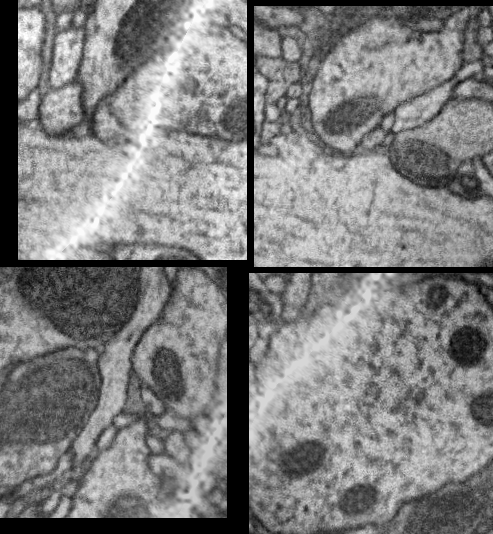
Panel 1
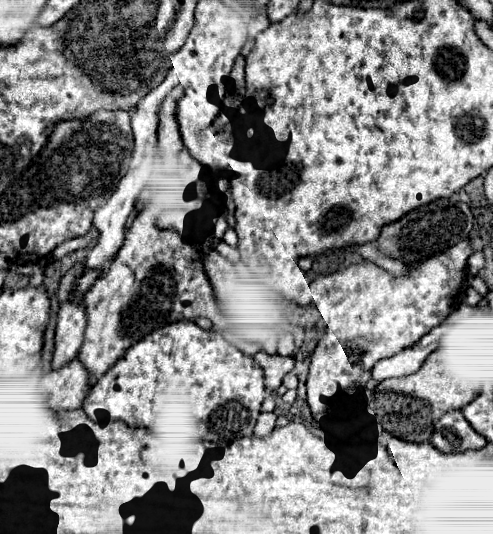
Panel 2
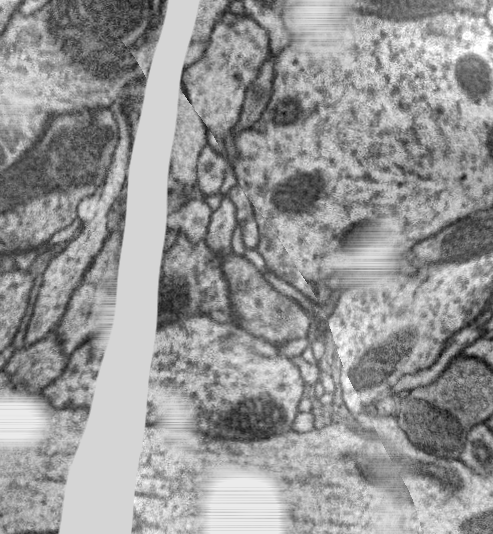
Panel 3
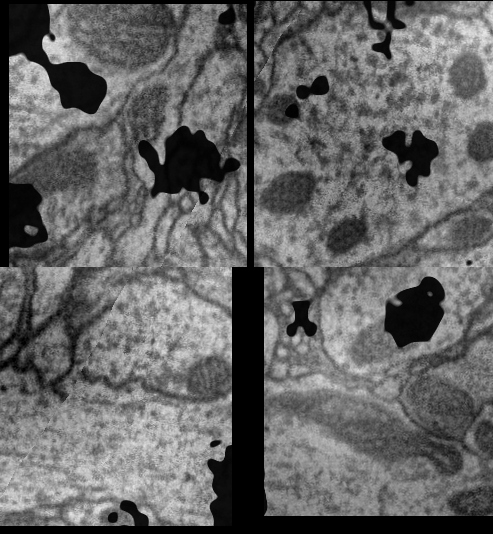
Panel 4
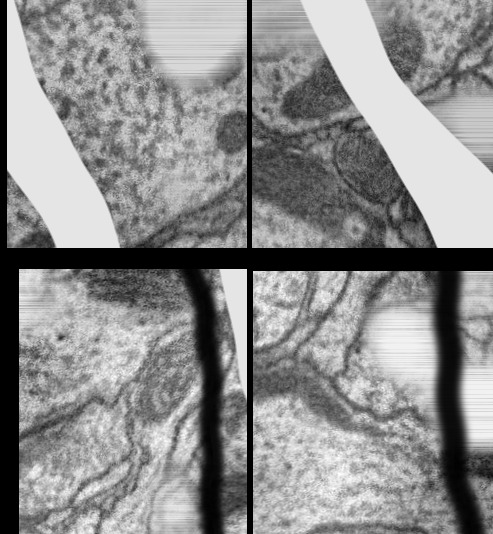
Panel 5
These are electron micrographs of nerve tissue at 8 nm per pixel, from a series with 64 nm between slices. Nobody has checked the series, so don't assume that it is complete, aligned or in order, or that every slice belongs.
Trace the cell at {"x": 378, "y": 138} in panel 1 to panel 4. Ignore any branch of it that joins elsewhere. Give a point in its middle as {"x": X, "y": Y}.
{"x": 391, "y": 388}

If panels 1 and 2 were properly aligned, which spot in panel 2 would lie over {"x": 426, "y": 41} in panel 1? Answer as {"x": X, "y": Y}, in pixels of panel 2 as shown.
{"x": 405, "y": 291}

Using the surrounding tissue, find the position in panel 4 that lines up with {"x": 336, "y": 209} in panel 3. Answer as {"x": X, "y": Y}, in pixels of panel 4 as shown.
{"x": 332, "y": 205}

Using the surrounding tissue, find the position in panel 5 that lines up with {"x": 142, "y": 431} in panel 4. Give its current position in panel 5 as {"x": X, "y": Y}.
{"x": 414, "y": 459}

